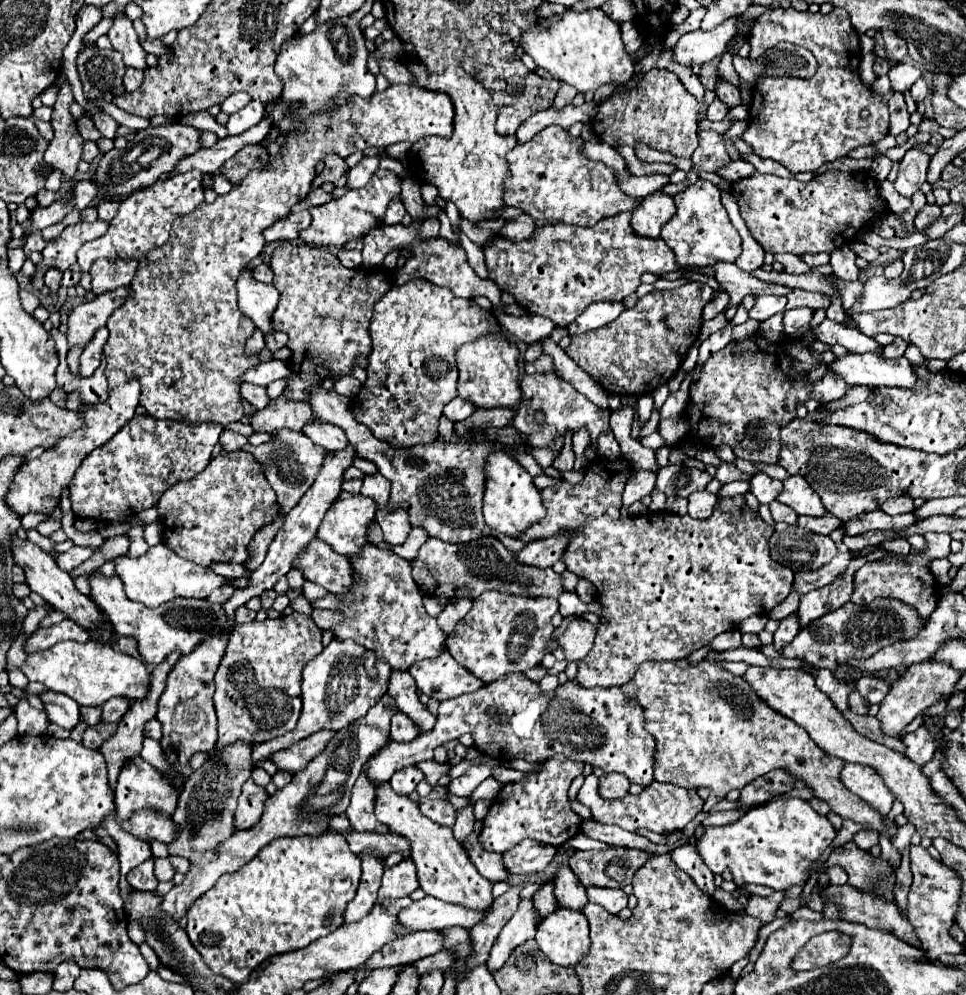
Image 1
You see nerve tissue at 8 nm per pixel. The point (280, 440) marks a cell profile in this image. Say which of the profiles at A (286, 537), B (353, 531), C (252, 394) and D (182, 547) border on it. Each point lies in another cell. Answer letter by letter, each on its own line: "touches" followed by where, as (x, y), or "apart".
A: touches (310, 485)
B: apart
C: apart
D: touches (267, 481)

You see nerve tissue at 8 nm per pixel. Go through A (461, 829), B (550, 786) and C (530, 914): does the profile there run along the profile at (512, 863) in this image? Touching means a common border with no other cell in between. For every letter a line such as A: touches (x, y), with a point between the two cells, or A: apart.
A: apart
B: touches (533, 840)
C: apart

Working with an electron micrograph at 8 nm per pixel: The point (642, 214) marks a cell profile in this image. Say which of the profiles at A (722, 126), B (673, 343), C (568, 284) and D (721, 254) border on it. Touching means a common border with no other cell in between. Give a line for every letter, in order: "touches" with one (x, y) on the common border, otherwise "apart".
A: apart
B: apart
C: touches (637, 233)
D: touches (670, 218)

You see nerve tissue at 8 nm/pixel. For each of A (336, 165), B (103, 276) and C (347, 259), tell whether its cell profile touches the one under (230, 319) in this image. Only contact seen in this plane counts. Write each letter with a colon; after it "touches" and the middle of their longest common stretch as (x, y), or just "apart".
A: touches (333, 153)
B: touches (135, 272)
C: apart

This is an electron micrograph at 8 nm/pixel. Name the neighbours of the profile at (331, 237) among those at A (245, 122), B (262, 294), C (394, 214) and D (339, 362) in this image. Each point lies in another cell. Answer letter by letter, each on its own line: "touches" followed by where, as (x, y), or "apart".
A: apart
B: apart
C: touches (388, 206)
D: touches (314, 245)

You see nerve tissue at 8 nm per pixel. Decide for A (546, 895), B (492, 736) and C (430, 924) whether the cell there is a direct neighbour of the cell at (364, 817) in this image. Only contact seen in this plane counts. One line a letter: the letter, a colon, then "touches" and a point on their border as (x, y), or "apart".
A: apart
B: touches (368, 778)
C: apart

